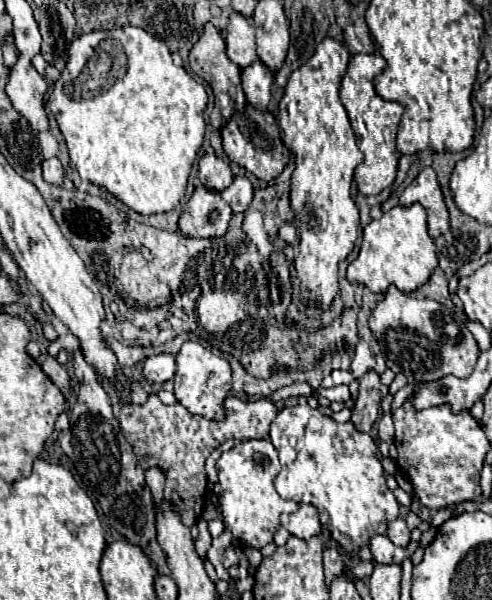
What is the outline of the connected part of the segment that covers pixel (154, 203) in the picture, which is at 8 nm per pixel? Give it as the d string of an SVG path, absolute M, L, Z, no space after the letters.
M134 26L78 36L70 46L70 60L48 96L48 108L56 116L80 178L106 188L130 210L146 216L170 212L184 196L192 164L204 142L202 110L206 102L206 88L172 62L168 46Z

